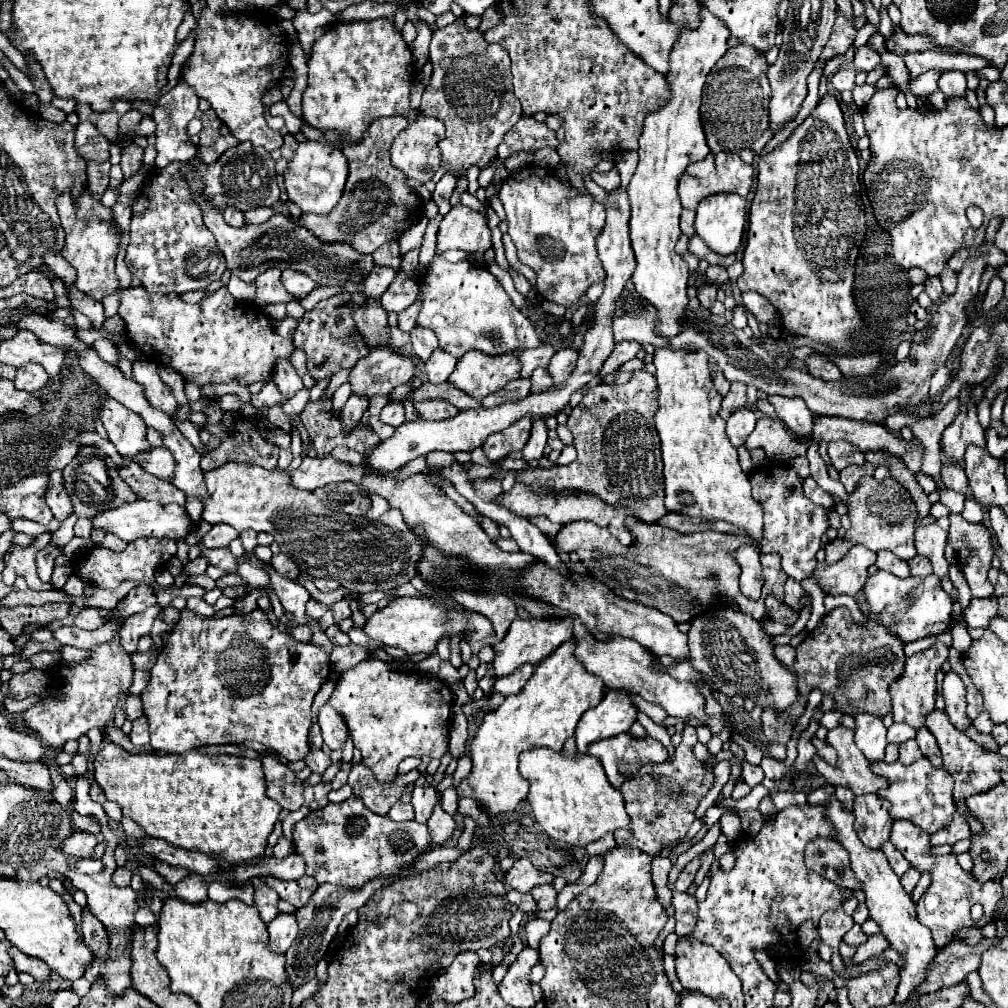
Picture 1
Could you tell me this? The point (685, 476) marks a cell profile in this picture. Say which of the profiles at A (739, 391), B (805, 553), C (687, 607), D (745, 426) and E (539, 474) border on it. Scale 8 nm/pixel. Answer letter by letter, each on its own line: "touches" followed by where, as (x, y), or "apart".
A: touches (719, 410)
B: touches (762, 512)
C: touches (738, 576)
D: touches (727, 435)
E: touches (659, 442)

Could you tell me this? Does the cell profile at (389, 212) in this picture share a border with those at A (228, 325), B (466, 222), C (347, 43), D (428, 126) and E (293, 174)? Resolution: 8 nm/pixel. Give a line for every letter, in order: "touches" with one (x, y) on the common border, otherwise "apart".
A: apart
B: apart
C: touches (372, 123)
D: touches (390, 157)
E: touches (342, 191)

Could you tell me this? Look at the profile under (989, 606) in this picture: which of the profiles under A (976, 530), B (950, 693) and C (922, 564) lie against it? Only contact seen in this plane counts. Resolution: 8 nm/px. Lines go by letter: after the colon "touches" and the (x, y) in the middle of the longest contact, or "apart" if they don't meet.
A: touches (983, 597)
B: apart
C: apart

